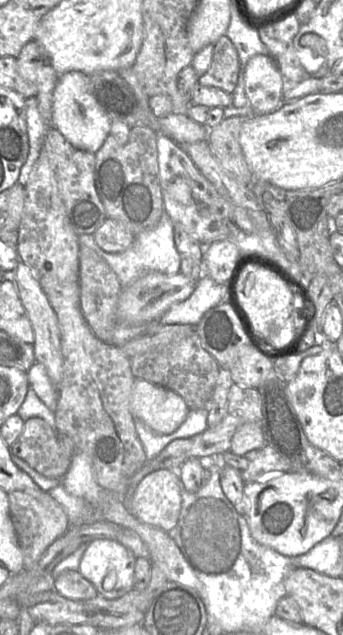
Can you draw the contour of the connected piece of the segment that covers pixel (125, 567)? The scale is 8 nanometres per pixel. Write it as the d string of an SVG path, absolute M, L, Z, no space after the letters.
M97 538L85 544L78 572L91 582L98 593L117 599L134 588L136 558L118 540Z

